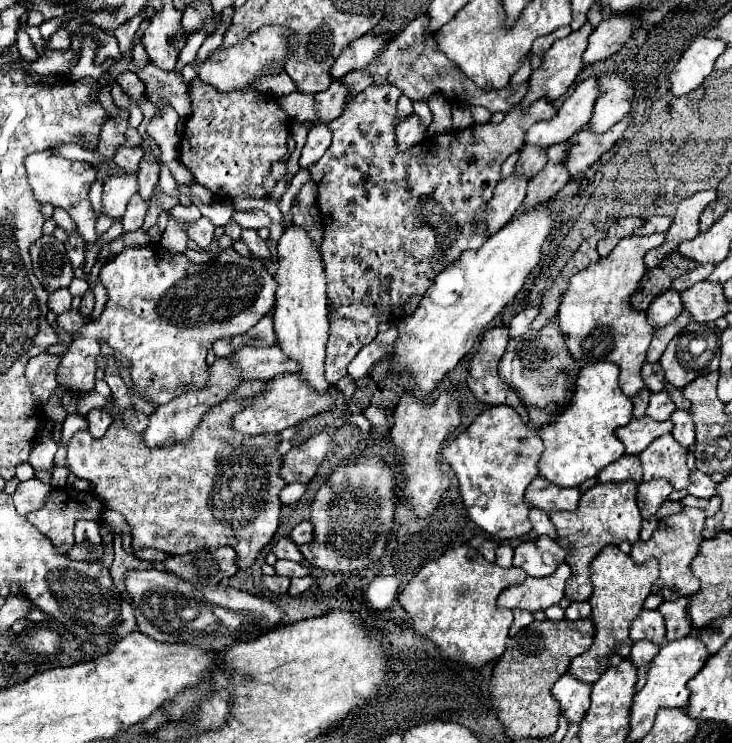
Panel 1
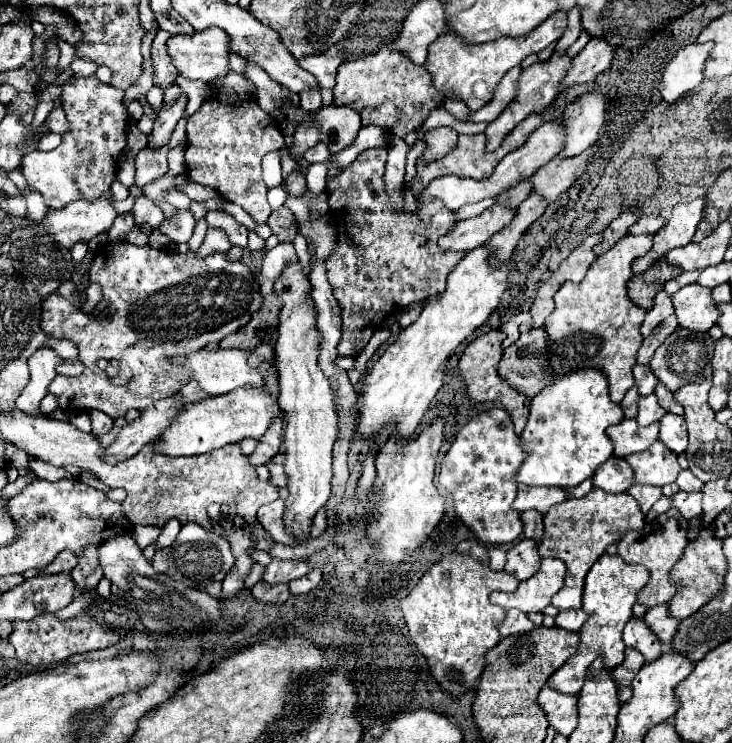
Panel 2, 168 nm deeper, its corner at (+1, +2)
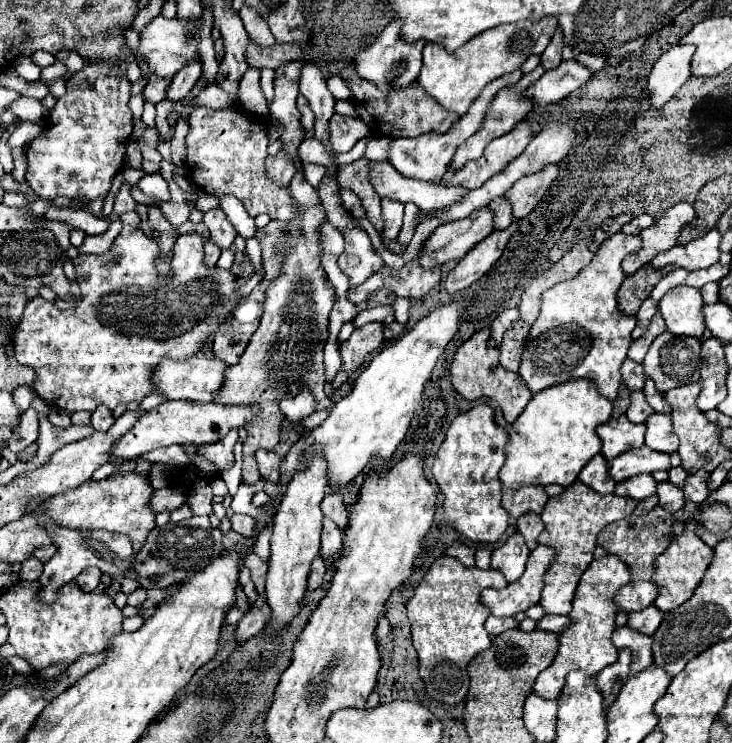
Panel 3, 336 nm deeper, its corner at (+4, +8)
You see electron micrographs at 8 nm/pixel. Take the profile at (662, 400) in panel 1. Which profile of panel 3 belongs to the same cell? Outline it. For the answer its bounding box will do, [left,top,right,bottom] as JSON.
[625,391,653,423]

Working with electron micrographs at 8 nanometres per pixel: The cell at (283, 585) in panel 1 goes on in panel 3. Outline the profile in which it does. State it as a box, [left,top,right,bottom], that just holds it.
[235,595,271,643]

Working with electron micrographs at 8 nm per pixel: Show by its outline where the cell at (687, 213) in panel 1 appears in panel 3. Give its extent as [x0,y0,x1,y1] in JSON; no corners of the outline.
[623,203,695,275]

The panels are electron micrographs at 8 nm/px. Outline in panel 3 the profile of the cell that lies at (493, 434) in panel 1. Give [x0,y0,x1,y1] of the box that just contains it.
[431,403,509,543]

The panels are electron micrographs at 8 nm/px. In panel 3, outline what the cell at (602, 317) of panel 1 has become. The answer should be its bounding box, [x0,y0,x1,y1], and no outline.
[519,233,639,401]

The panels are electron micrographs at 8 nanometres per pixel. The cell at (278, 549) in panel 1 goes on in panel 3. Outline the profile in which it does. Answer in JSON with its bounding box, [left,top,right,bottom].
[231,515,255,537]

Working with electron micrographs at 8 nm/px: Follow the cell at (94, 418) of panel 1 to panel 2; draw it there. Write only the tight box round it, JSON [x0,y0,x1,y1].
[90,411,114,437]

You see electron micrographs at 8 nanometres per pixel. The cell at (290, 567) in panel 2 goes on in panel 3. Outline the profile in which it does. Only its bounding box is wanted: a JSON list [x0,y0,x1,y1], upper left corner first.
[245,553,267,595]

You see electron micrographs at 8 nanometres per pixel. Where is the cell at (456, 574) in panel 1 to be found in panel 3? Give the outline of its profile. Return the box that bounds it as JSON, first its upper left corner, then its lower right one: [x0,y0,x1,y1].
[407,557,507,705]

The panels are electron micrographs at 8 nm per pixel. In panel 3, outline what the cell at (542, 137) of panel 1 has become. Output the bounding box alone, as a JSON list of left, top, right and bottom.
[371,161,467,211]

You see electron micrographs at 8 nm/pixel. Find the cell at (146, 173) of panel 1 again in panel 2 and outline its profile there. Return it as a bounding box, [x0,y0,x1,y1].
[148,95,186,151]

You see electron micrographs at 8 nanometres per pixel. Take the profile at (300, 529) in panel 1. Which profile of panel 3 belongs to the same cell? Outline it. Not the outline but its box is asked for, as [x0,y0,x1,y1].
[320,519,343,557]

